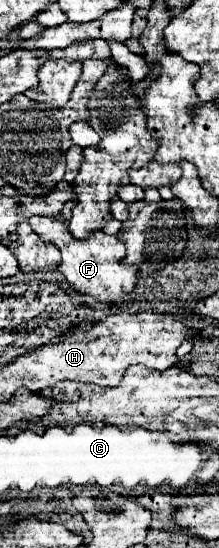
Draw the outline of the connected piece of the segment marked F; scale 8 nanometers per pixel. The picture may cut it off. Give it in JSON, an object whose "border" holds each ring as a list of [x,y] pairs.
{"border":[[[29,217],[29,225],[35,233],[39,233],[45,241],[51,241],[61,251],[61,265],[59,271],[65,275],[69,285],[79,293],[89,293],[99,301],[119,305],[123,301],[131,301],[131,291],[137,281],[137,269],[123,267],[121,259],[125,257],[125,245],[115,237],[107,235],[105,231],[93,231],[89,239],[73,239],[71,231],[67,229],[67,221],[63,217],[45,219],[45,217]]]}

